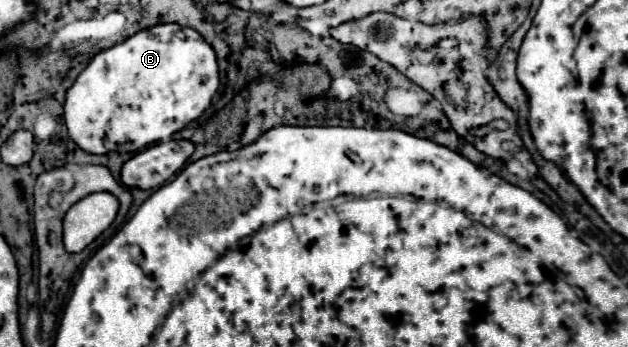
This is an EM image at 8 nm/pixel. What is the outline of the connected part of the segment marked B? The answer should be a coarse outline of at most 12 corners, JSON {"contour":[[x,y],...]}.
{"contour":[[159,23],[97,53],[63,119],[87,153],[133,153],[218,88],[203,35]]}

